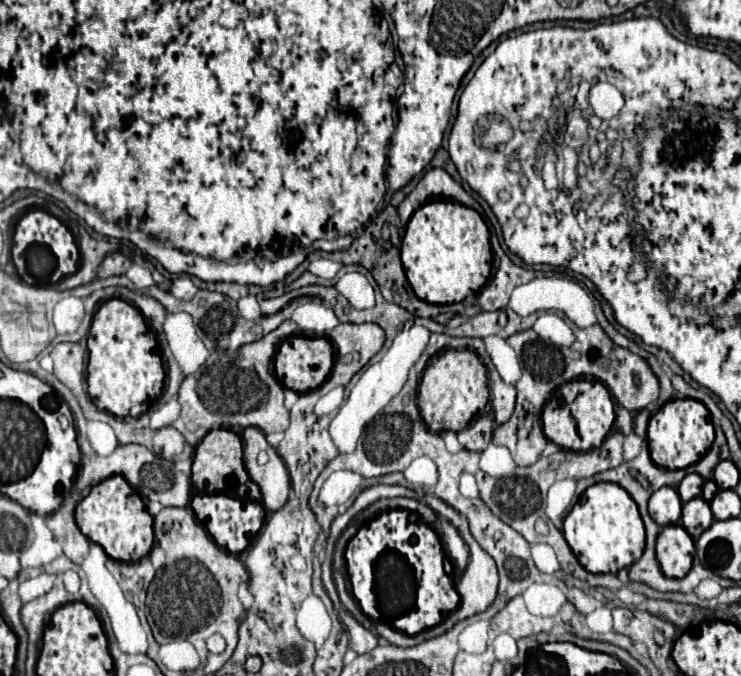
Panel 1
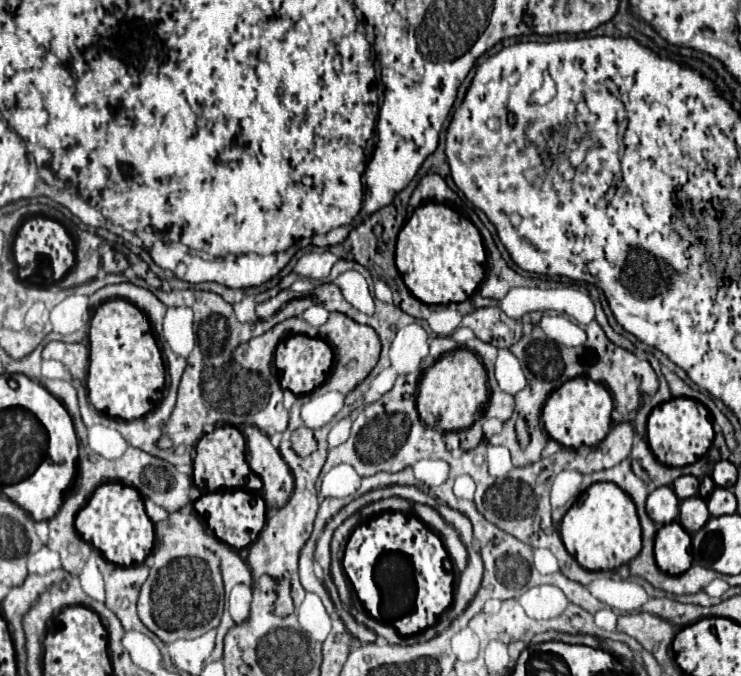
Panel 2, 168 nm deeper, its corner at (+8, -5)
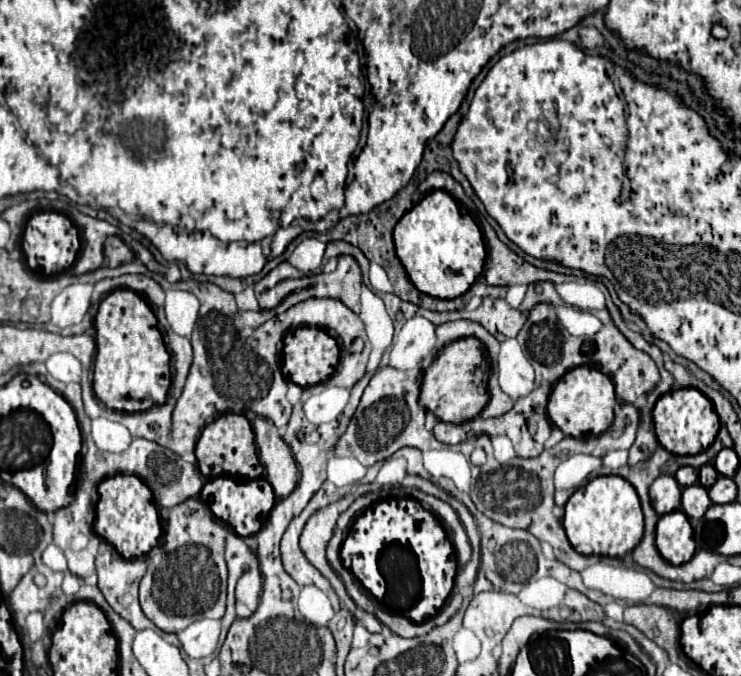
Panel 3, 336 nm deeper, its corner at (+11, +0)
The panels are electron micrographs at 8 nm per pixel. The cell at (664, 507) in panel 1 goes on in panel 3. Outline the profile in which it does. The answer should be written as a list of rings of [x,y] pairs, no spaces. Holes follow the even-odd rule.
[[[659,475],[649,487],[649,497],[659,515],[681,507],[681,487],[673,475]]]

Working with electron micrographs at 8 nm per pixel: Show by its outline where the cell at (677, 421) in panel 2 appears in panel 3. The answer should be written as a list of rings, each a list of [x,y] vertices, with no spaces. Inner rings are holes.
[[[693,387],[671,389],[669,393],[661,395],[653,409],[653,425],[659,443],[675,455],[697,455],[705,451],[713,443],[721,427],[711,399],[707,399],[699,389]]]

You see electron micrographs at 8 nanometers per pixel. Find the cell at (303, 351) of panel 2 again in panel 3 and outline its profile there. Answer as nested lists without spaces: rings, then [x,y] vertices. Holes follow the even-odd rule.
[[[299,327],[285,335],[283,341],[283,375],[285,379],[309,387],[317,385],[333,375],[333,371],[339,365],[339,345],[337,341],[323,329],[317,327]]]

